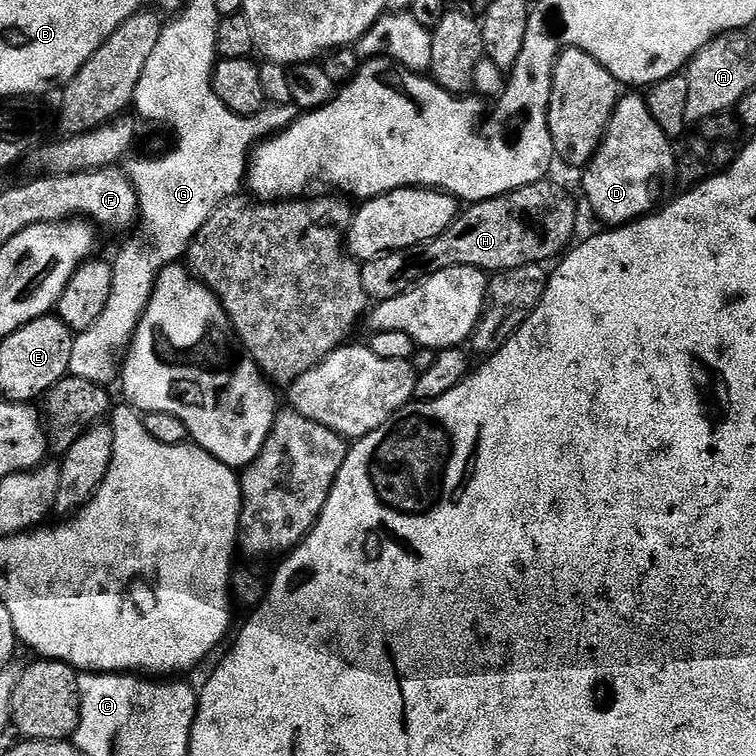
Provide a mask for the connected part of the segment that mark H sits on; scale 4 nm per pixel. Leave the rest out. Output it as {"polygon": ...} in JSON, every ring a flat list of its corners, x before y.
{"polygon":[[545,178,537,184,481,200,479,204,468,204,465,212,463,209,456,221,429,244,419,244,406,250,388,252,376,260,363,261,360,264,362,290,366,290,369,301,379,302,394,298,425,276,459,264,495,274,526,266,529,262,548,262,551,256,559,257,573,243,576,204,550,181]]}

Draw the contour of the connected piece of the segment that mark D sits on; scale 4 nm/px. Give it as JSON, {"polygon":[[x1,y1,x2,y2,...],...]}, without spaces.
{"polygon":[[624,94,617,99,616,109,612,111,612,117,608,123,608,129,604,132,600,148,588,161,582,172,584,196,588,199,593,214,604,223,601,224,604,226,630,224,642,216,657,211,658,205,665,199,664,191,667,190,668,183,671,185,676,179,677,153,672,152,673,141,666,134,662,134,658,122,654,122,654,117,650,115,644,96,632,95,636,96]]}

